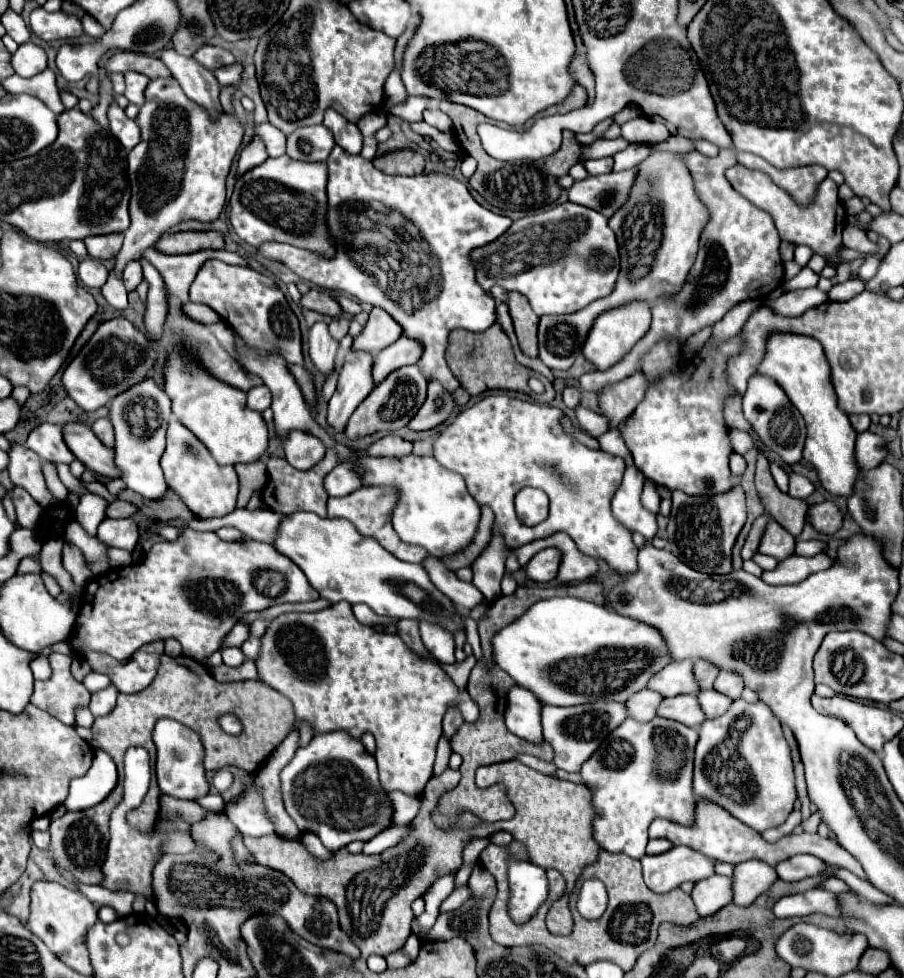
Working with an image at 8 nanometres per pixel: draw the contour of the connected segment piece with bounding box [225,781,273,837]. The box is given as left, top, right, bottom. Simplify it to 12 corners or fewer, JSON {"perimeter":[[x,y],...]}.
{"perimeter":[[253,781],[237,805],[227,805],[241,835],[263,837],[273,825]]}

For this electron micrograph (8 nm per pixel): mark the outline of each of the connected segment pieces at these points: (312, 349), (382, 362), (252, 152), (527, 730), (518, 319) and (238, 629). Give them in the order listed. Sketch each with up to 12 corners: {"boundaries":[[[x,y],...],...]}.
{"boundaries":[[[325,323],[309,333],[309,357],[317,371],[335,371],[337,341]],[[399,337],[377,353],[371,369],[379,385],[391,371],[415,365],[421,345]],[[257,137],[241,151],[237,177],[267,159]],[[521,687],[507,693],[507,729],[541,745],[541,703]],[[517,291],[505,303],[521,351],[537,357],[539,317]],[[237,625],[225,635],[221,647],[241,647],[249,627]]]}

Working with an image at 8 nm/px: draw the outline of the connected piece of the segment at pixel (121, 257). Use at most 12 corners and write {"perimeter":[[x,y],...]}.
{"perimeter":[[153,79],[113,271],[183,219],[215,221],[243,129]]}

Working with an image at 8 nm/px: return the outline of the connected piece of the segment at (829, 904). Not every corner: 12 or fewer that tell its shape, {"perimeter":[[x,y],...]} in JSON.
{"perimeter":[[811,889],[773,905],[779,919],[823,913],[839,917],[835,893]]}

